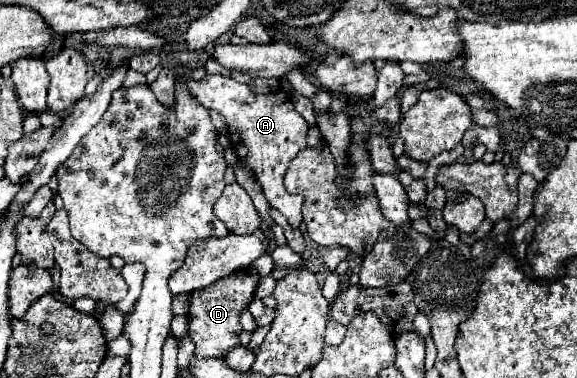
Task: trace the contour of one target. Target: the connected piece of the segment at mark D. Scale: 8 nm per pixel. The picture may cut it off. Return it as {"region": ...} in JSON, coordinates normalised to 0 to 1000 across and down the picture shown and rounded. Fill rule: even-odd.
{"region":[[[440,712],[406,717],[367,754],[329,775],[329,817],[326,817],[326,870],[329,897],[340,907],[343,944],[385,944],[395,923],[416,913],[416,828],[430,817],[440,791],[451,728]]]}

